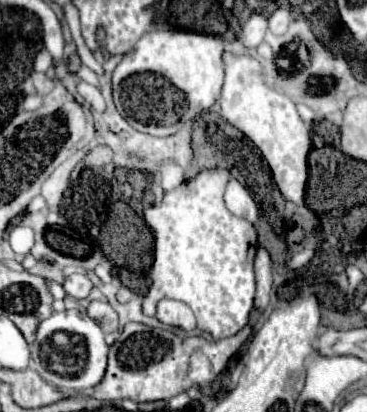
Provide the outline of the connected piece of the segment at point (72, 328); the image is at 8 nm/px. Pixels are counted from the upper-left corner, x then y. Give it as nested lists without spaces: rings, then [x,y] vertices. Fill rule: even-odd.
[[[66,309],[62,313],[54,313],[38,327],[36,343],[32,345],[32,359],[36,373],[52,383],[54,387],[62,387],[64,391],[74,393],[86,393],[92,391],[104,377],[106,371],[106,357],[108,357],[108,345],[104,341],[104,331],[98,327],[96,321],[92,321],[84,311],[78,309]],[[56,335],[68,335],[68,343],[56,345]]]

